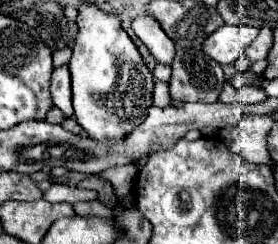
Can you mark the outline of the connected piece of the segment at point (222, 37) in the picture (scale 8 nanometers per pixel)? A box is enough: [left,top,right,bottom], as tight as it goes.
[203,25,259,65]

